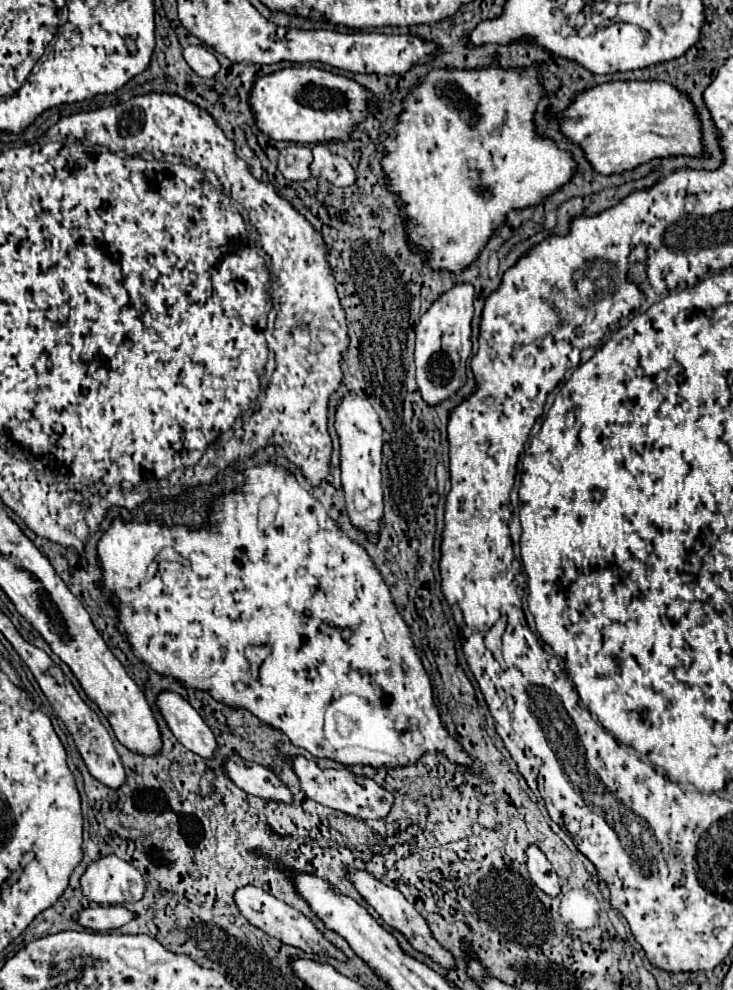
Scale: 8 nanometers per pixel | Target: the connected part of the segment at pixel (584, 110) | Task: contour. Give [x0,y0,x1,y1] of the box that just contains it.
[556,82,704,174]

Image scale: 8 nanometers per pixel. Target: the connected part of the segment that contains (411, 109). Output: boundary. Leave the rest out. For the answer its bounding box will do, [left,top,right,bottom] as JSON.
[382,66,576,272]

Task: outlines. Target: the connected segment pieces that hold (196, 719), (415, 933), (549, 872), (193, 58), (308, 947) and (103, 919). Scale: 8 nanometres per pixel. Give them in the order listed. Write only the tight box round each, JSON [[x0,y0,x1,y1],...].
[[156,690,214,756],[346,866,454,968],[526,844,560,896],[184,46,220,78],[234,886,342,960],[78,906,134,932]]

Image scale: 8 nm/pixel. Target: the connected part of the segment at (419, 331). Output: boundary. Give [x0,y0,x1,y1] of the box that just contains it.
[416,282,474,406]

